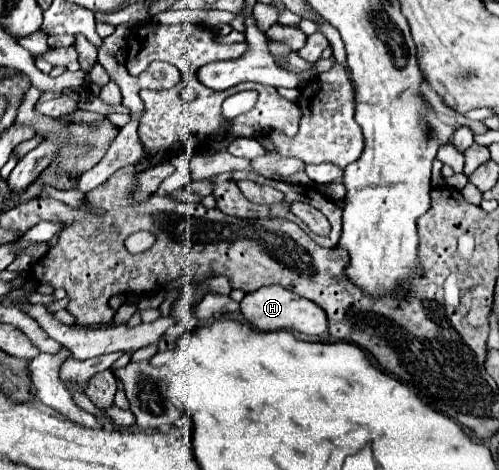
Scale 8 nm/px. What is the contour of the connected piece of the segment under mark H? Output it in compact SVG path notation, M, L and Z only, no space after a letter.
M270 285L270 287L260 287L260 291L246 293L246 297L240 303L240 311L246 317L248 323L258 327L260 331L298 331L310 337L320 337L328 331L328 317L324 309L320 309L316 303L280 287L280 285Z

